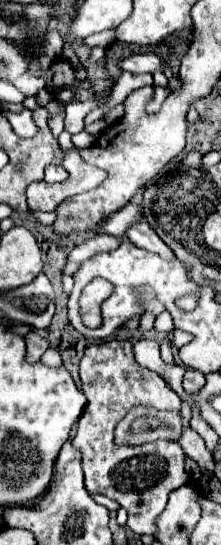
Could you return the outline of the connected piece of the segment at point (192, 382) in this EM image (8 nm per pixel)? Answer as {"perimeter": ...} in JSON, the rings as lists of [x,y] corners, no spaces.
{"perimeter":[[[187,369],[185,379],[183,379],[183,389],[185,389],[189,395],[195,395],[195,393],[199,393],[199,389],[201,389],[203,385],[205,385],[205,375],[199,373],[199,371]]]}

